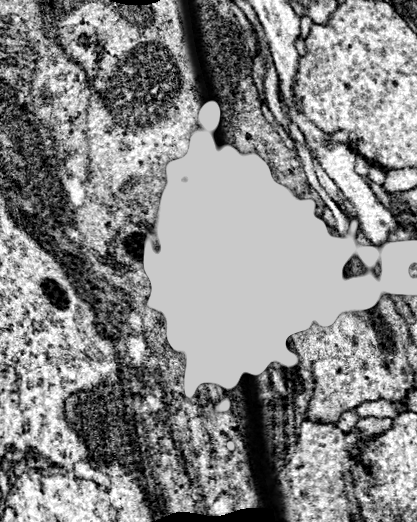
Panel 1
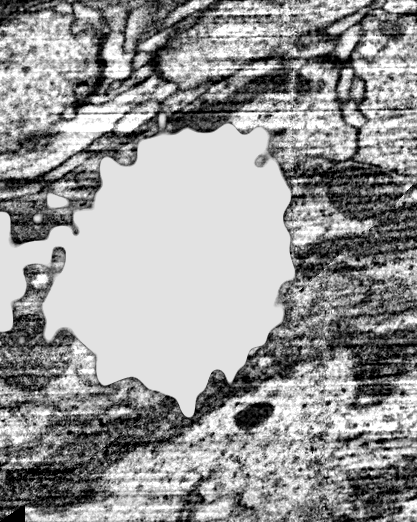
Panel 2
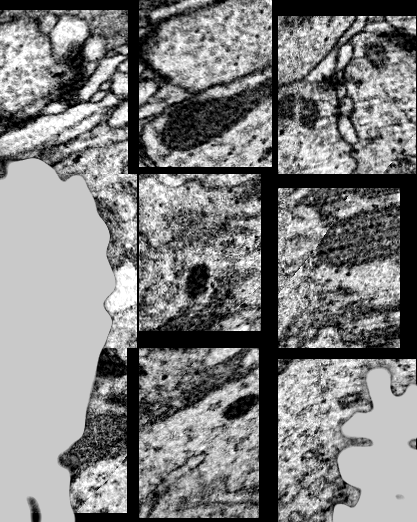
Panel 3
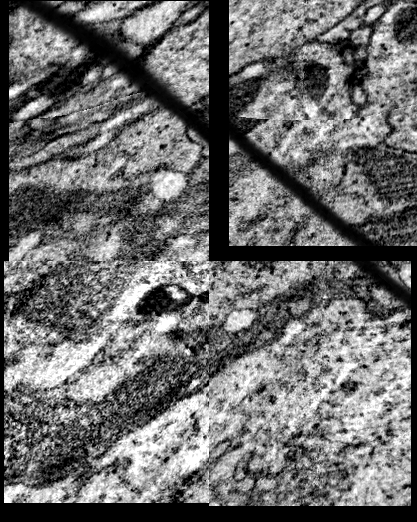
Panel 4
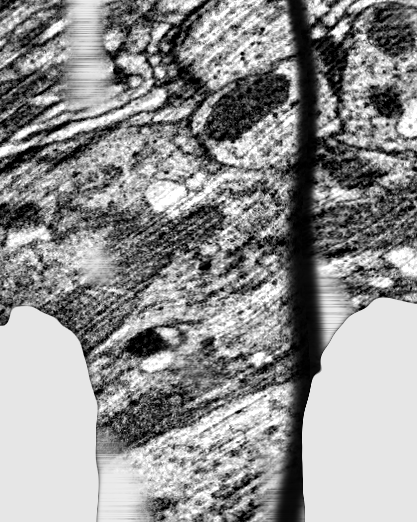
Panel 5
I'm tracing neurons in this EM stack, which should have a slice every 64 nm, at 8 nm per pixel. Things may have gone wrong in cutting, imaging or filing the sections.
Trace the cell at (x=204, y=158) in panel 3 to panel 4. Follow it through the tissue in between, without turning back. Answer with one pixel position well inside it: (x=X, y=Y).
(x=278, y=109)

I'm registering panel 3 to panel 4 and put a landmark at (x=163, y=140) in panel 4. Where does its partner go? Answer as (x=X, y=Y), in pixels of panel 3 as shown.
(x=110, y=166)

